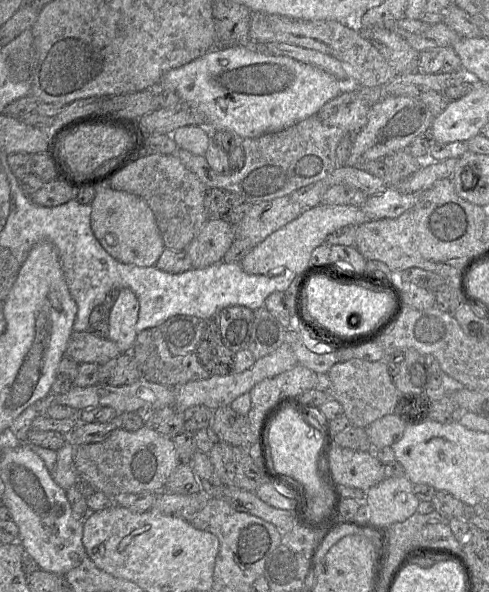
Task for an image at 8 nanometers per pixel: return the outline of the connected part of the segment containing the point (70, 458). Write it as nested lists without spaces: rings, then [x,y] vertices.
[[[65,443],[57,451],[37,445],[29,445],[31,449],[43,460],[53,480],[64,490],[79,481],[79,474],[74,465],[76,446]]]

